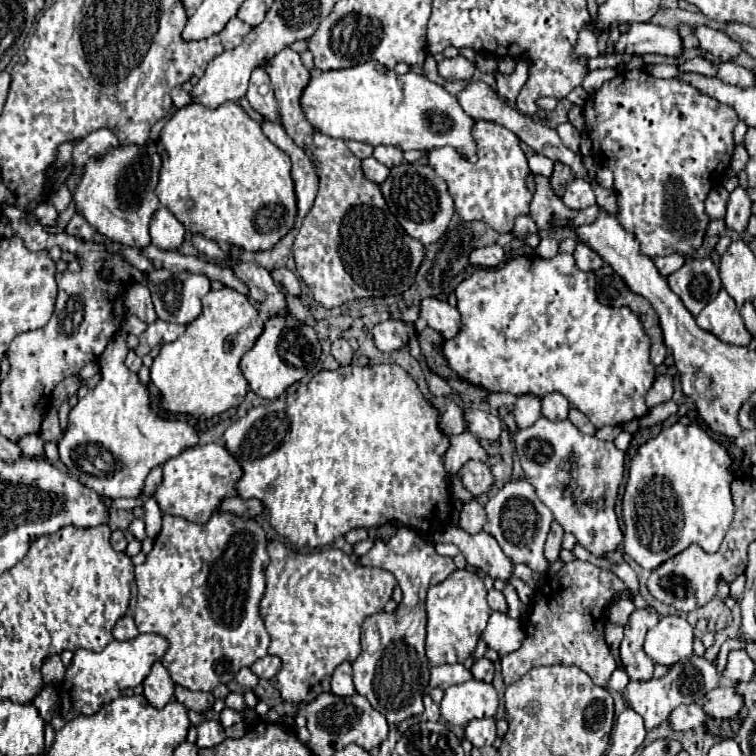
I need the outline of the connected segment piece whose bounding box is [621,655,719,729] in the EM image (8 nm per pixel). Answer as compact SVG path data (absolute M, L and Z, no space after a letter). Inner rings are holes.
M691 655L689 659L679 661L677 665L673 665L663 679L629 681L621 695L629 703L629 707L643 717L645 729L653 729L653 727L659 727L661 723L665 723L667 717L669 717L669 713L677 705L683 705L683 703L697 703L697 705L701 705L705 693L709 689L715 689L717 681L719 681L719 673L717 673L715 665L711 665L703 657Z

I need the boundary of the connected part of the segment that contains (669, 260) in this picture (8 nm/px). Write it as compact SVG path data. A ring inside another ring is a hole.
M673 253L673 255L669 255L669 257L657 257L657 259L655 259L655 265L657 265L657 269L659 269L659 273L661 273L663 277L669 277L669 275L675 273L677 269L681 269L683 263L685 263L685 259L683 259L679 253Z

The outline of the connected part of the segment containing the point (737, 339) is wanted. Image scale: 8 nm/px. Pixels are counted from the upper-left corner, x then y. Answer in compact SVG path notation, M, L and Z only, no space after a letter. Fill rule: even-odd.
M725 289L697 315L697 325L725 343L731 345L749 345L751 333L743 325L743 317L739 315L733 297Z

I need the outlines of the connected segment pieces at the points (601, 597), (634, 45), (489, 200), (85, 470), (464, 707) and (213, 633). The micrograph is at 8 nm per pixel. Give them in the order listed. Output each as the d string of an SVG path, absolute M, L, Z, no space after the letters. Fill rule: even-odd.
M579 559L563 563L557 577L543 581L533 595L533 605L523 619L525 641L517 651L501 657L505 685L515 683L529 669L539 665L577 665L595 685L607 687L617 663L603 637L605 607L623 591L627 591L625 583L609 569Z
M631 23L625 33L619 35L619 41L613 47L615 55L645 55L645 53L661 53L661 55L681 55L681 37L673 29L665 29L653 23Z
M475 119L471 133L477 143L475 163L461 157L461 153L457 153L453 147L439 147L427 151L429 165L447 183L455 213L463 221L483 221L497 233L509 233L513 231L513 223L519 215L529 215L529 203L533 197L525 181L531 169L523 149L519 147L521 141L503 125L483 119Z
M119 331L99 357L101 381L91 389L69 413L69 425L59 441L61 463L87 487L103 497L141 497L145 477L155 465L195 447L199 431L189 419L165 417L151 407L147 385L139 381L137 373L125 367L127 333Z
M469 679L445 689L441 699L441 717L451 725L465 727L471 719L493 717L497 705L497 691L491 683Z
M215 511L207 523L197 525L181 517L163 515L163 529L147 561L134 567L137 607L133 619L139 633L159 633L167 639L169 647L161 663L169 669L177 685L191 691L211 691L219 683L229 683L241 667L253 665L267 655L269 633L259 613L259 601L265 593L265 569L269 565L265 547L265 531L253 519Z

